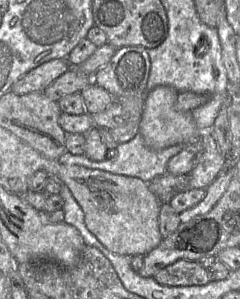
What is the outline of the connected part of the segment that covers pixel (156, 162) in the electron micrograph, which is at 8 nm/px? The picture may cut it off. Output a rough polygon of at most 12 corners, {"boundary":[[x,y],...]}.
{"boundary":[[138,133],[118,144],[112,158],[94,161],[65,152],[77,165],[145,182],[167,173],[182,145],[154,150]]}

